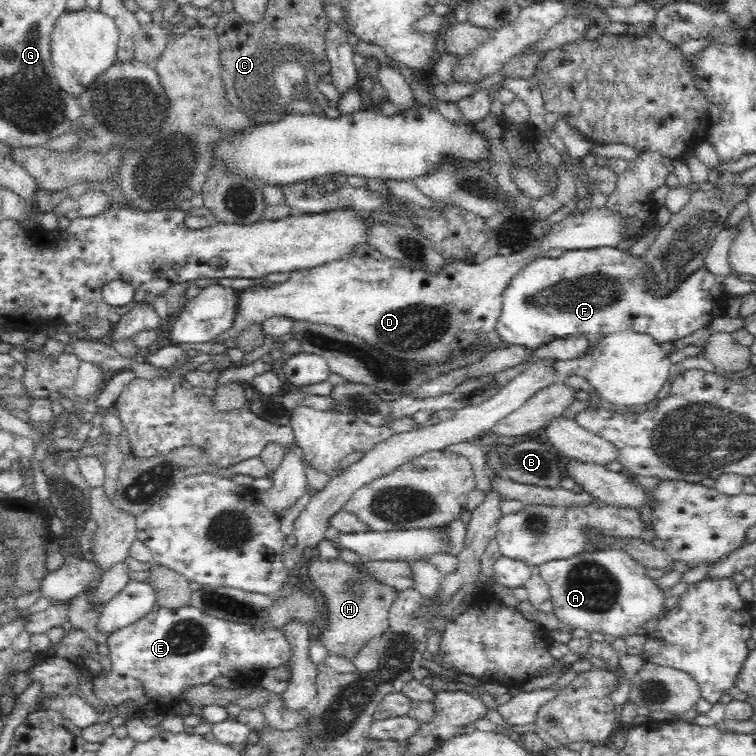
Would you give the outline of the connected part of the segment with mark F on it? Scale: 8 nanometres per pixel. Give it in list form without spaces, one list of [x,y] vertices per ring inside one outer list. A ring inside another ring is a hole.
[[[617,246],[567,250],[556,258],[548,255],[536,258],[524,270],[520,270],[520,274],[516,274],[504,289],[501,311],[495,324],[496,334],[503,346],[524,346],[526,349],[535,349],[555,338],[574,334],[583,334],[586,347],[594,348],[608,334],[628,331],[648,334],[654,342],[664,344],[688,336],[700,328],[707,328],[711,320],[726,314],[728,296],[720,280],[713,277],[708,269],[695,270],[682,282],[662,293],[654,291],[648,274],[650,265],[644,254],[634,255]]]

